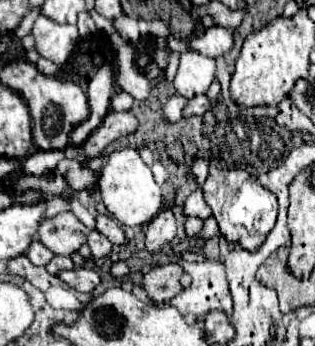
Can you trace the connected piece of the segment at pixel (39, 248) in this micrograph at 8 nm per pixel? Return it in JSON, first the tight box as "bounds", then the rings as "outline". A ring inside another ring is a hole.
{"bounds":[26,240,54,266],"outline":[[[34,240],[34,242],[28,246],[26,256],[28,256],[28,260],[30,260],[34,266],[46,266],[46,264],[54,258],[54,252],[48,250],[40,240]]]}

